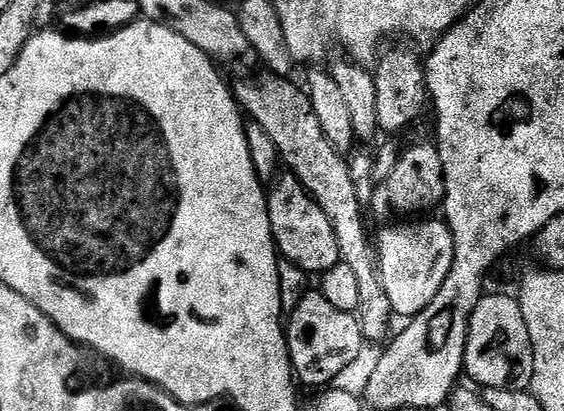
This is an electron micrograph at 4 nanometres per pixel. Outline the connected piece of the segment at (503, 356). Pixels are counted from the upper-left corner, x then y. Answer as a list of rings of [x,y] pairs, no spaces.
[[[486,293],[469,321],[464,373],[468,377],[470,374],[478,382],[476,385],[485,390],[529,390],[534,368],[531,332],[527,332],[527,320],[523,320],[520,301],[505,294]]]

